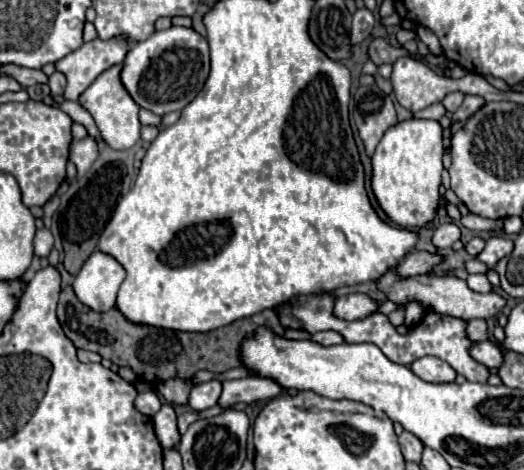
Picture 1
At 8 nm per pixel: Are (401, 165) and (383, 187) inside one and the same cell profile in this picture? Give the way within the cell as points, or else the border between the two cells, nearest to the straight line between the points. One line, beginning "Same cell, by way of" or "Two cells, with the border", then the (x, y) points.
Same cell, by way of (387, 177)

